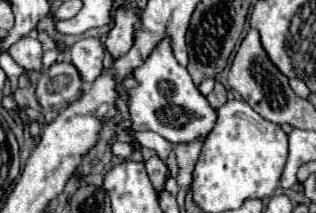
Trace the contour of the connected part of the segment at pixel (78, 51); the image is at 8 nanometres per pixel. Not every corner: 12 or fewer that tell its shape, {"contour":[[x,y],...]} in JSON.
{"contour":[[97,37],[69,51],[85,83],[101,75],[105,47]]}

